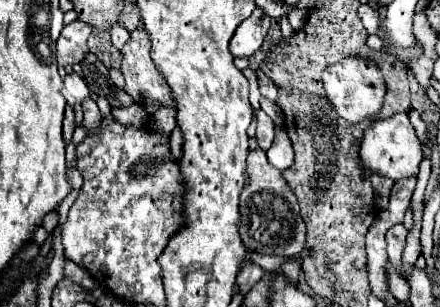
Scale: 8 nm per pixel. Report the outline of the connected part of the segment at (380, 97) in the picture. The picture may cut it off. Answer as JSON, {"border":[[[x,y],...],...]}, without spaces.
{"border":[[[346,57],[346,59],[330,65],[322,73],[322,79],[324,79],[324,87],[330,97],[332,107],[348,123],[358,123],[358,121],[374,117],[382,108],[387,85],[380,69],[372,61],[362,59],[362,57]]]}

